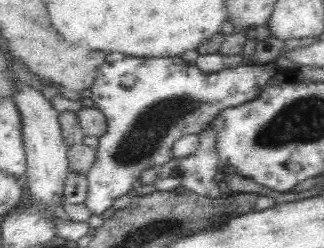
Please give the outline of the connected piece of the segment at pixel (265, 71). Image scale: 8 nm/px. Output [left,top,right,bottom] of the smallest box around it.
[85,52,281,214]

